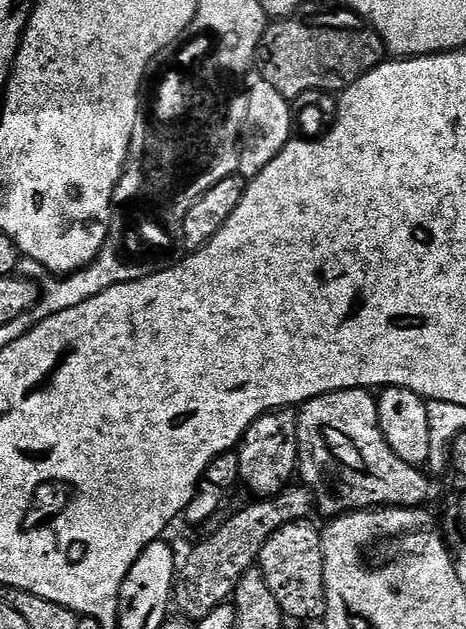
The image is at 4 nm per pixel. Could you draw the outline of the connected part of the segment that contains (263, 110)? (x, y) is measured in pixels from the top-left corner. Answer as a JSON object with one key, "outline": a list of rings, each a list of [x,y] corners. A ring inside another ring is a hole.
{"outline":[[[250,70],[243,79],[243,95],[248,99],[248,111],[245,126],[240,134],[239,166],[236,175],[244,176],[246,181],[254,180],[259,173],[271,162],[275,162],[277,155],[282,152],[289,141],[294,139],[293,112],[294,105],[267,78],[260,70]]]}

